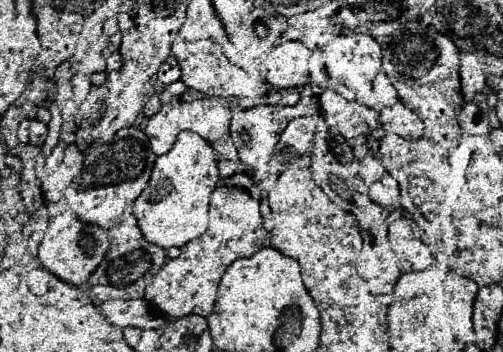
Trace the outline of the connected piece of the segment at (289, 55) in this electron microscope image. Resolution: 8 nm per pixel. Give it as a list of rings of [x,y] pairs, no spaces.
[[[279,40],[263,60],[263,70],[271,86],[275,88],[291,88],[303,86],[307,76],[307,62],[311,58],[311,50],[301,42]]]

